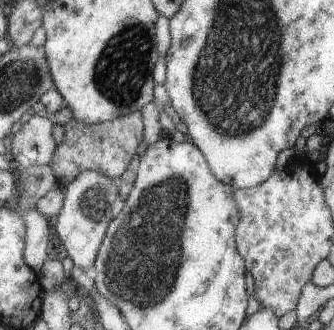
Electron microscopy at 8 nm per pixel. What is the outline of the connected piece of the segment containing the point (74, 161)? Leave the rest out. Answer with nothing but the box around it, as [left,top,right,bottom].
[52,112,143,188]

